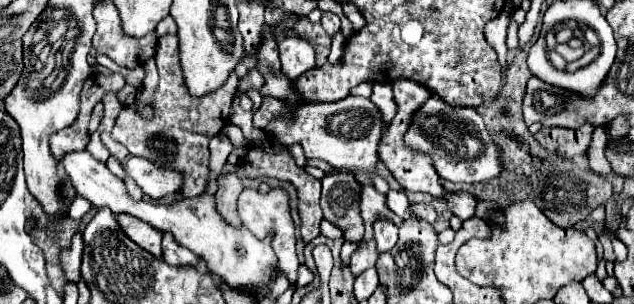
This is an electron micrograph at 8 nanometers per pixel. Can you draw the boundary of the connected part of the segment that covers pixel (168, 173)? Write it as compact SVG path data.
M129 157L123 167L151 199L163 199L181 191L181 171L157 167L155 163L149 163L149 159L141 157Z

